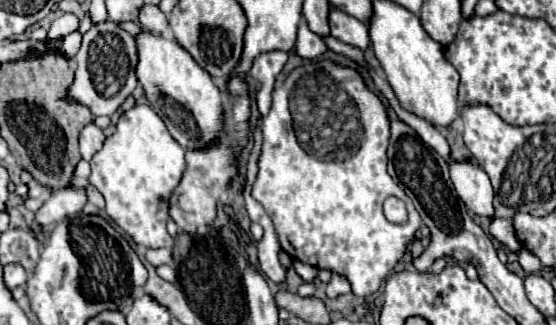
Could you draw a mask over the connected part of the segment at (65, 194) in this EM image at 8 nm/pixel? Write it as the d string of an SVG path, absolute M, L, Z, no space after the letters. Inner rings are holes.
M70 185L64 191L52 191L52 199L48 199L36 211L36 223L42 227L52 227L60 221L60 217L80 213L86 205L86 191L78 185Z

